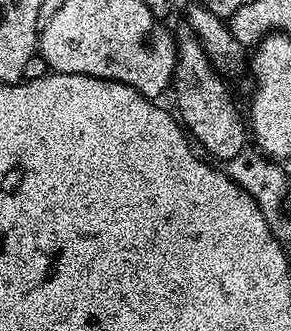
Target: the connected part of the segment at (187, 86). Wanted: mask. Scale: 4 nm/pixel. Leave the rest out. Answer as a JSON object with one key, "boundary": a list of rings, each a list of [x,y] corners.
{"boundary":[[[179,24],[179,27],[174,27],[173,33],[175,36],[173,94],[175,90],[174,109],[177,111],[178,121],[204,155],[212,154],[207,156],[212,159],[220,158],[215,160],[226,164],[231,158],[243,152],[248,145],[249,130],[245,125],[244,115],[243,118],[239,115],[239,106],[231,99],[231,94],[223,83],[226,82],[224,75],[214,69],[210,59],[207,58],[206,48],[190,27]]]}

